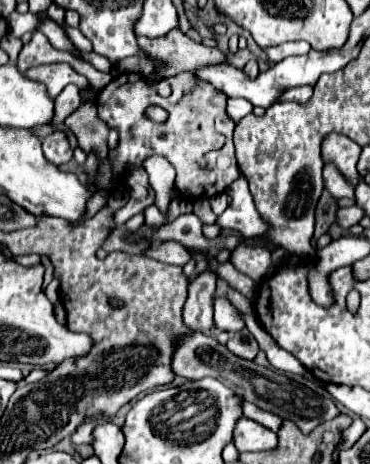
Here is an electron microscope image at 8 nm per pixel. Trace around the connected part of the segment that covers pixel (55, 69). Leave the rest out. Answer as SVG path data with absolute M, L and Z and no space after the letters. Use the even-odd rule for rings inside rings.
M55 63L55 65L43 65L43 67L33 67L31 71L25 73L31 79L41 79L41 83L47 85L49 95L57 97L69 83L75 83L77 87L85 87L89 81L79 75L69 63Z

